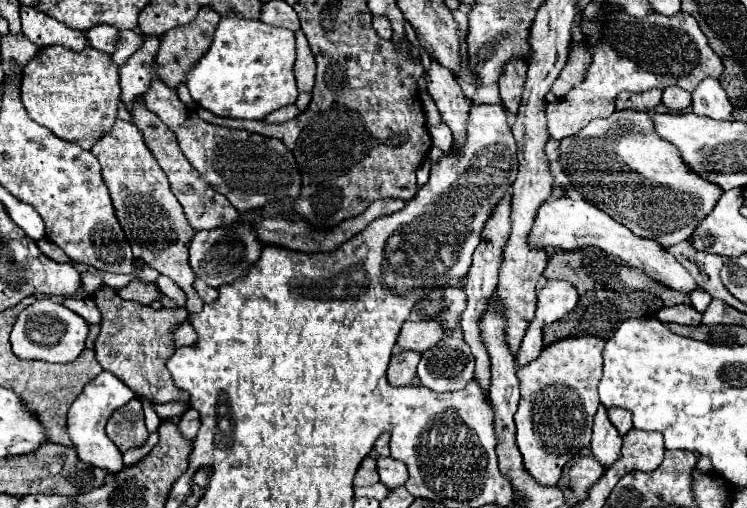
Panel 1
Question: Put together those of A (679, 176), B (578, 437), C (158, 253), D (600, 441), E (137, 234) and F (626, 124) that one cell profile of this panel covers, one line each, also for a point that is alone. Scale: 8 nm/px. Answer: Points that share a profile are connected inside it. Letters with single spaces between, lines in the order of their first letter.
A F
B
C E
D

